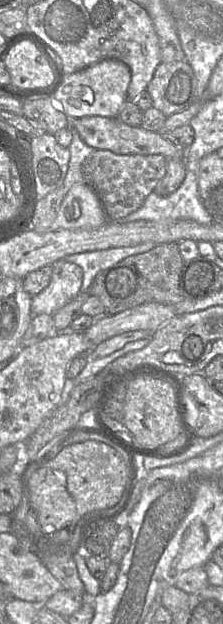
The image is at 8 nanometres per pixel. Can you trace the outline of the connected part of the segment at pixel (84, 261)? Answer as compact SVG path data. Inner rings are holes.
M146 242L133 247L118 247L72 254L64 259L81 267L83 271L81 293L88 293L95 277L100 272L129 256L148 252L156 246L157 244L154 242Z

